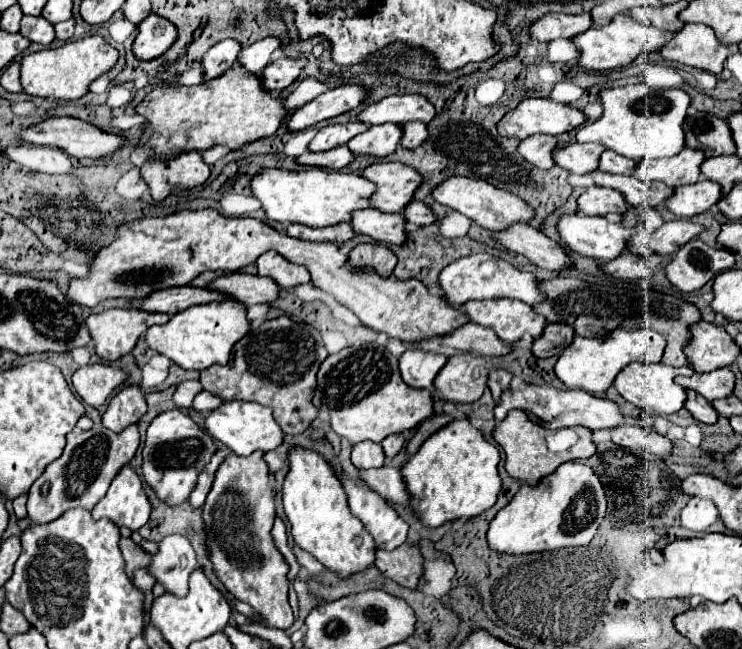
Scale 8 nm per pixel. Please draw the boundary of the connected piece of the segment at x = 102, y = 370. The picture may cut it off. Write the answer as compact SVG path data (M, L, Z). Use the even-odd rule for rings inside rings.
M105 364L83 366L73 374L73 388L81 400L93 408L99 408L111 392L125 380L125 372Z

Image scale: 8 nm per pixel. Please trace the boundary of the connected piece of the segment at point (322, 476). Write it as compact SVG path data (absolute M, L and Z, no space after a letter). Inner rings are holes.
M289 448L289 472L283 482L283 506L291 522L293 540L311 552L329 570L347 576L365 570L375 560L375 542L361 528L361 522L349 512L345 490L331 462L317 450Z

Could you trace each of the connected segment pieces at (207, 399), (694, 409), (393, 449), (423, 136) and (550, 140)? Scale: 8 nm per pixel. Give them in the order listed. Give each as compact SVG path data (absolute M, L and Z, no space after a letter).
M199 392L197 396L195 396L195 400L193 400L193 404L197 406L197 410L201 410L201 412L211 412L211 410L215 410L217 406L221 406L221 398L217 398L217 396L213 396L213 394L209 394L209 392Z
M687 390L687 400L685 400L685 408L699 420L705 424L715 424L717 422L717 412L713 410L713 406L709 404L709 400L705 400L703 396L697 396L697 392L689 392Z
M391 434L391 436L387 436L387 438L381 442L387 458L397 456L399 450L403 448L403 444L405 444L405 436L403 436L403 434Z
M407 122L407 124L403 124L403 138L401 138L403 148L409 148L409 150L419 148L427 138L429 138L427 124L423 124L423 122Z
M545 134L529 136L529 138L519 142L517 152L521 152L521 156L529 164L533 164L535 168L551 168L551 166L555 166L553 158L551 158L551 152L555 150L555 144L557 144L555 136L545 136Z

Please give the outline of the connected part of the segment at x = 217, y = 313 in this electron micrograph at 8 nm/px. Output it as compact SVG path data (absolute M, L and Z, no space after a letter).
M209 302L177 312L163 326L151 326L145 332L145 342L149 348L167 356L181 368L205 370L211 364L227 364L233 344L241 340L247 332L249 320L245 316L245 306L241 302Z

